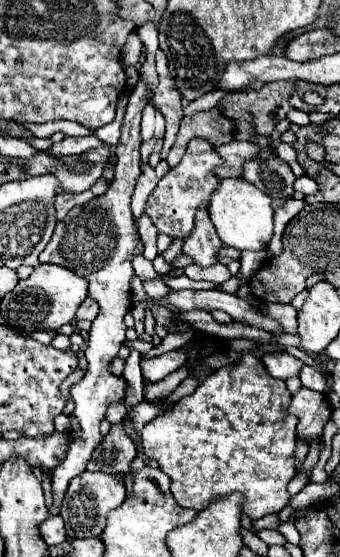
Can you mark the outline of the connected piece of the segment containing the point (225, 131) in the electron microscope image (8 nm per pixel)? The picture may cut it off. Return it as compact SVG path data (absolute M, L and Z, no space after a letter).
M296 80L270 82L270 84L266 84L258 92L234 92L228 98L224 98L222 102L218 102L218 106L214 106L212 110L196 112L192 116L186 116L180 122L180 130L178 130L176 142L174 142L174 146L172 146L170 154L168 154L170 168L178 166L178 162L182 160L182 154L186 150L188 140L194 138L194 136L204 136L214 146L228 144L228 142L234 142L234 140L248 140L248 142L252 142L252 140L256 140L256 136L270 138L270 134L276 128L276 124L280 120L284 120L290 110L294 110L290 106L290 98L292 98L294 90L296 90Z

